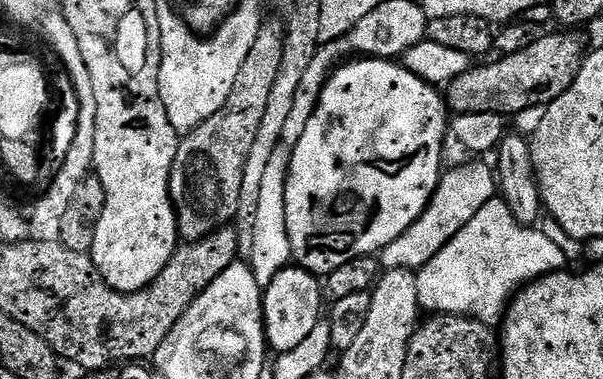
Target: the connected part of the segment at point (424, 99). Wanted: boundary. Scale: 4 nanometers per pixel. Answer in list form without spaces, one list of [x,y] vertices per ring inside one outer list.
[[[359,57],[354,61],[347,61],[336,66],[335,70],[328,75],[322,91],[319,92],[318,103],[305,125],[305,133],[299,135],[299,140],[289,151],[290,163],[287,183],[284,185],[284,219],[292,262],[297,263],[303,270],[313,275],[323,277],[328,271],[337,269],[349,261],[374,256],[383,248],[388,247],[394,239],[401,237],[401,233],[405,233],[405,229],[409,229],[409,225],[413,225],[413,221],[431,200],[431,194],[439,187],[441,172],[445,167],[443,164],[443,135],[445,139],[449,131],[448,115],[444,98],[440,92],[430,83],[421,81],[409,73],[398,62],[389,59]]]

